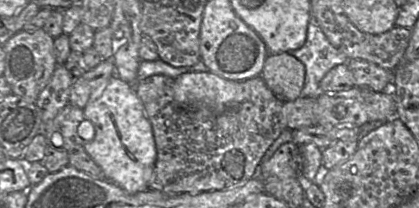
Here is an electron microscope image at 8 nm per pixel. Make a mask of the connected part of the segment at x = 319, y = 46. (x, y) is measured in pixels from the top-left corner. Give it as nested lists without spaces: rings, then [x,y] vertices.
[[[311,16],[304,45],[288,52],[305,67],[304,85],[300,98],[316,98],[321,93],[319,83],[332,68],[346,64],[348,57],[333,47]]]

